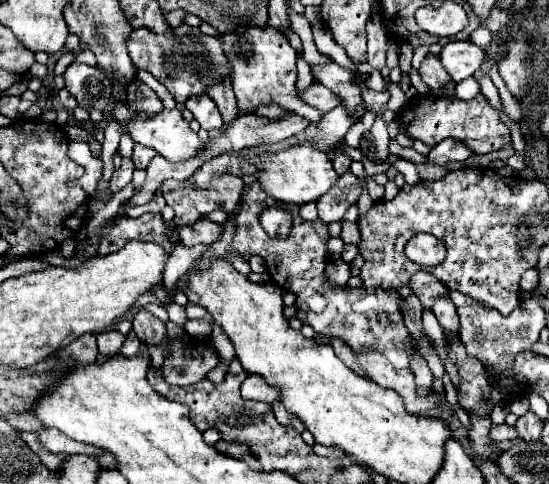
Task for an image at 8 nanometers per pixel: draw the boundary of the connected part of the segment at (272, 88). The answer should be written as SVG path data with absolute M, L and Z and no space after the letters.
M237 27L233 31L221 33L219 41L223 43L225 57L229 59L231 65L231 83L233 83L240 115L249 113L253 107L261 103L275 101L277 105L305 117L311 125L317 125L321 121L323 117L321 111L297 99L297 87L295 87L297 53L281 31L273 27Z

